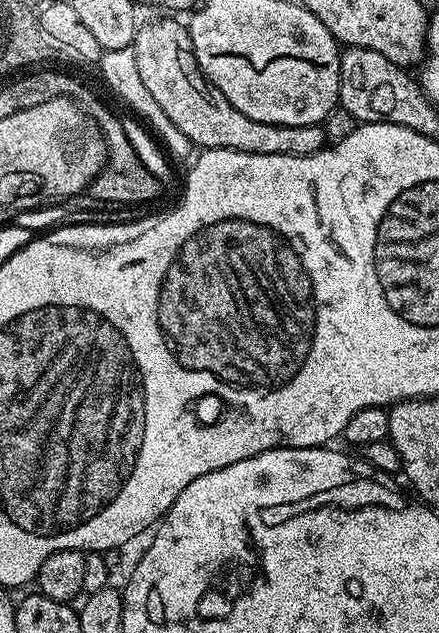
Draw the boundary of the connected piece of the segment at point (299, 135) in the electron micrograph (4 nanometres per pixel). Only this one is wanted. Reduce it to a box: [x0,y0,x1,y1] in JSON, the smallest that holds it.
[134,18,326,156]

